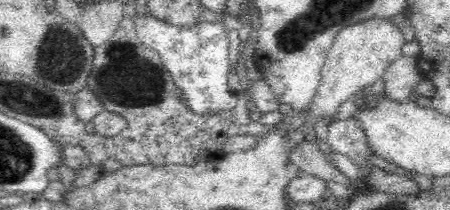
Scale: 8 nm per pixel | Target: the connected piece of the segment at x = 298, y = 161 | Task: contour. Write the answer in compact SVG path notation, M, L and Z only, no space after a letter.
M303 140L289 153L291 164L304 175L311 175L327 182L335 182L348 188L356 185L345 174L339 172L329 162L329 156L317 144Z

